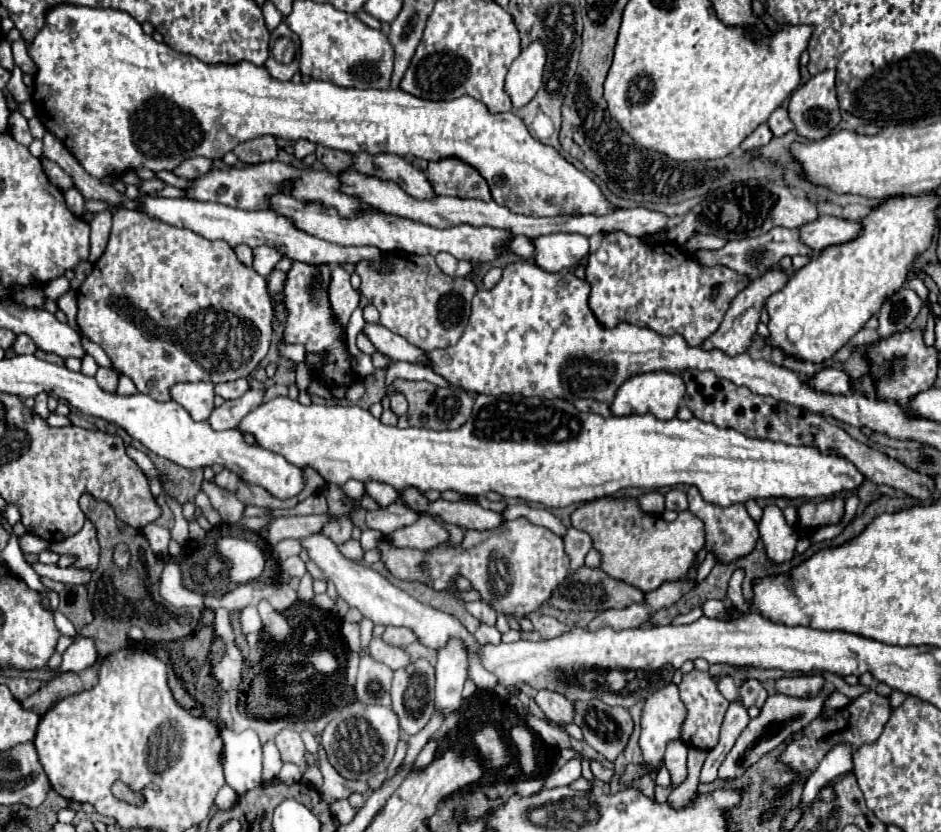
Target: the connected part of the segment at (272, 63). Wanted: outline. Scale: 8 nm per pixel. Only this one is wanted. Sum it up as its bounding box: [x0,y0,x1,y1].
[265,56,299,80]

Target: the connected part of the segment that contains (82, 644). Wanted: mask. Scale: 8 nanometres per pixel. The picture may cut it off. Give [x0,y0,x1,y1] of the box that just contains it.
[53,638,97,674]

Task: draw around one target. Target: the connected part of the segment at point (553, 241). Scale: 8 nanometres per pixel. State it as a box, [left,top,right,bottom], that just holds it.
[533,234,591,272]

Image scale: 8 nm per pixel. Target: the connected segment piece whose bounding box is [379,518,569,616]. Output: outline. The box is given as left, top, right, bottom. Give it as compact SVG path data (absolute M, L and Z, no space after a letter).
M517 518L485 532L467 530L459 548L439 546L431 552L419 552L393 548L387 540L381 540L379 548L383 564L395 578L425 582L437 592L449 592L451 578L463 574L471 582L471 588L481 594L483 602L509 616L529 616L541 608L569 574L569 556L563 550L563 540L551 530L531 524L527 518Z

